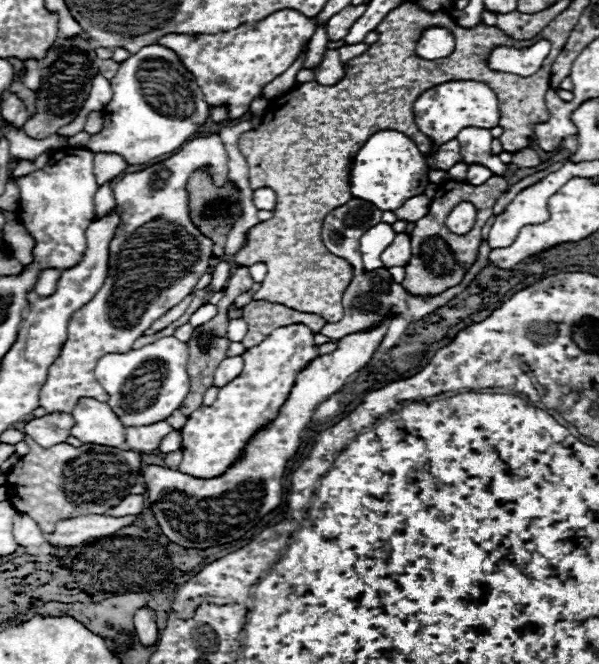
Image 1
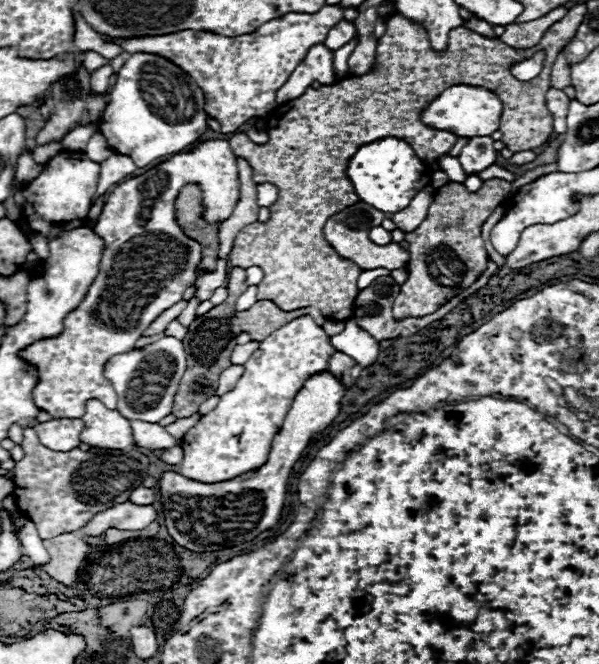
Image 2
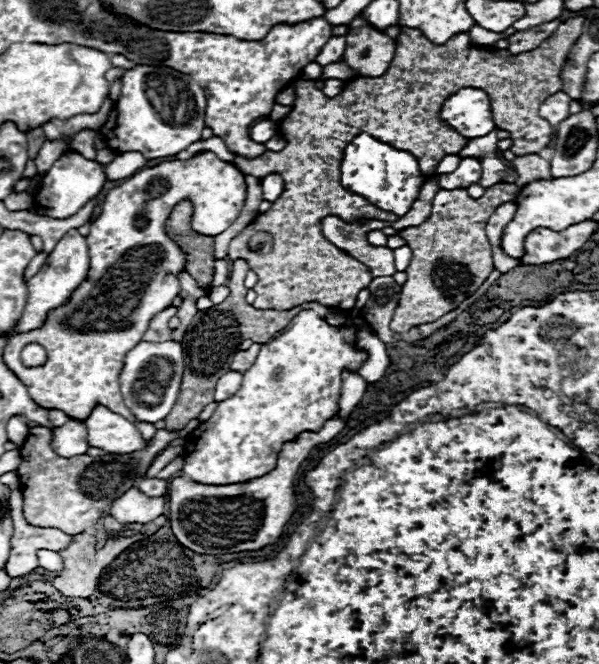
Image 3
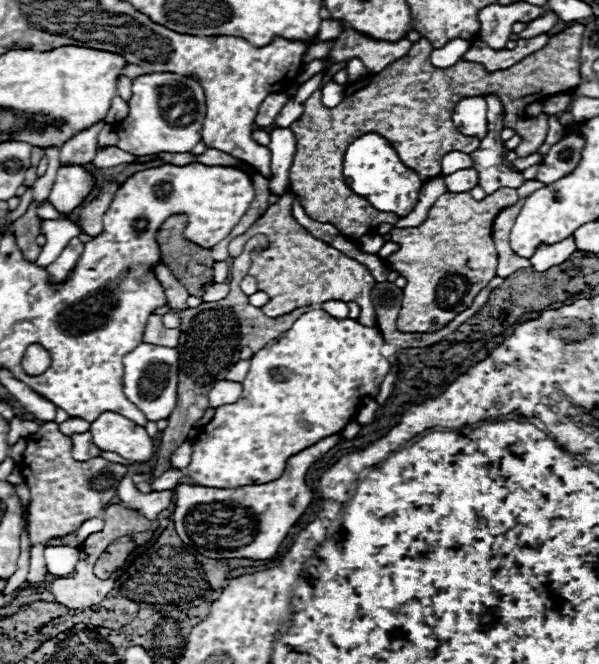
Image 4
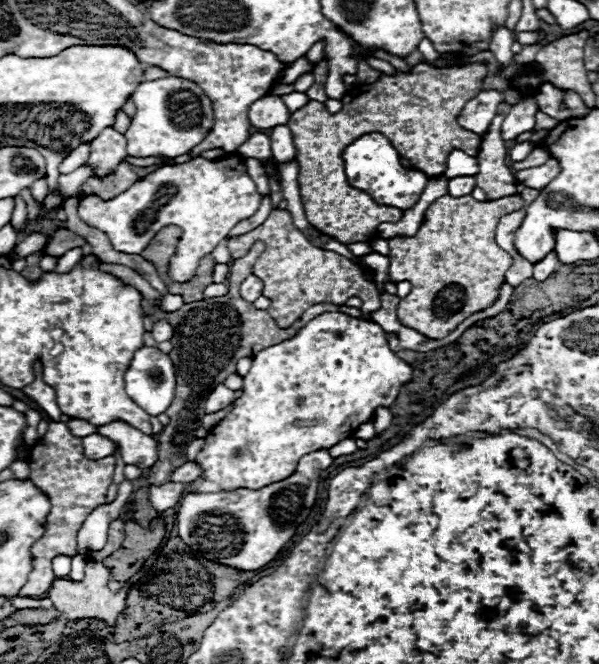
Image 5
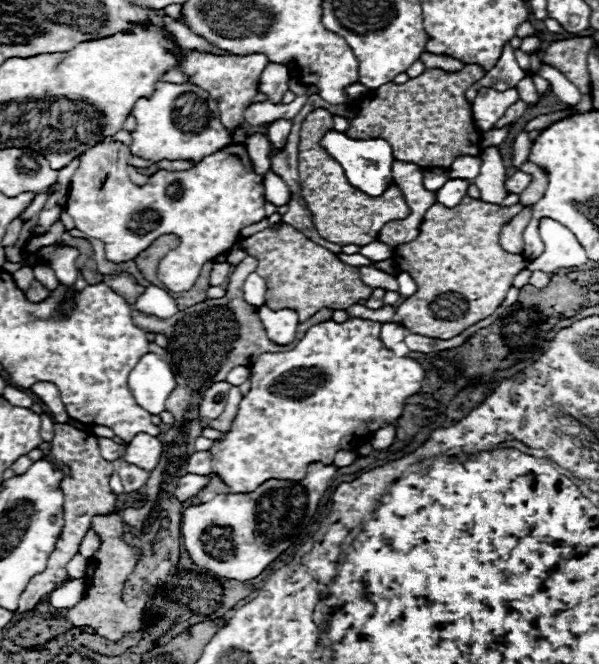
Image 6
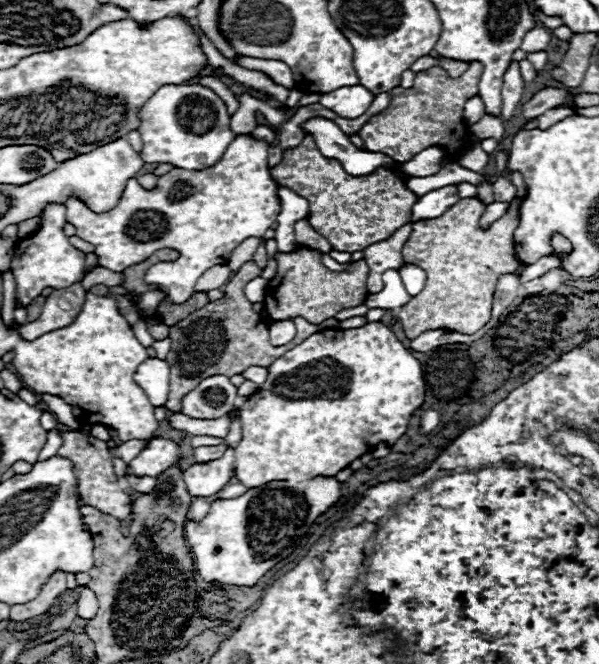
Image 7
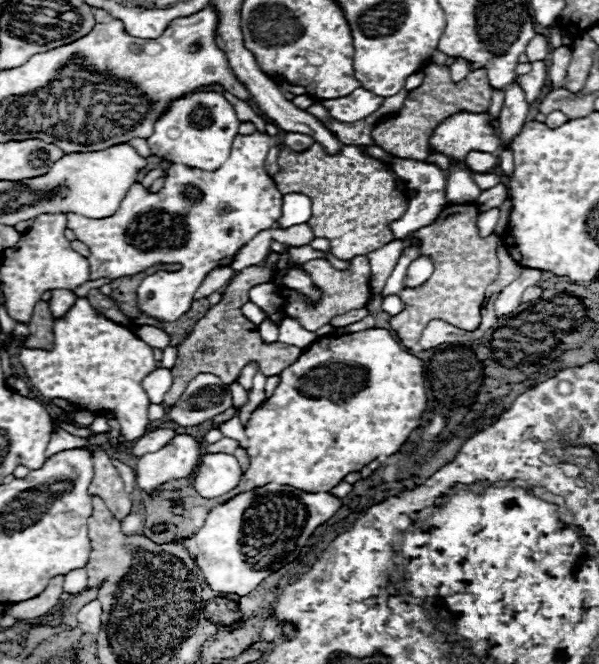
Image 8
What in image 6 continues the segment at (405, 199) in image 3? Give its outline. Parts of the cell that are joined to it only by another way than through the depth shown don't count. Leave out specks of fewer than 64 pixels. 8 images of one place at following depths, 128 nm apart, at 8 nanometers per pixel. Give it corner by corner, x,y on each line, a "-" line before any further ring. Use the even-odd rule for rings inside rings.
330,130
322,136
320,144
326,148
326,152
338,160
338,164
344,168
346,172
346,178
348,182
370,194
370,196
380,196
388,190
390,184
394,184
394,178
392,178
392,162
394,162
394,156
392,156
392,148
386,140
382,138
372,138
372,140
352,140
352,138
346,138
344,134
336,132
336,130
-
426,170
424,178
422,178
422,184
428,190
438,190
438,188
442,188
442,184
446,180
448,180
448,176
446,176
444,170

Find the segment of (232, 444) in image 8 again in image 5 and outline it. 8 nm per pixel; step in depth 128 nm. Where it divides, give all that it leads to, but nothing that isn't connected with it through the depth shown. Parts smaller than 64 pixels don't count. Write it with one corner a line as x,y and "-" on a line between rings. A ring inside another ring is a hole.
184,462
182,466
178,466
172,476
170,482
194,482
196,478
200,478
200,468
194,462

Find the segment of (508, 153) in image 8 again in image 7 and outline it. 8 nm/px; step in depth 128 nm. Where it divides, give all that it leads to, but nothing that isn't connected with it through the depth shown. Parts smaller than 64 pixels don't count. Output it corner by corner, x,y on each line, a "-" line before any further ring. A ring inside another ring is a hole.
484,116
480,118
476,124
470,126
470,134
474,136
474,140
482,140
482,138
496,138
498,142
504,136
504,126
502,126
502,118
492,118
492,116

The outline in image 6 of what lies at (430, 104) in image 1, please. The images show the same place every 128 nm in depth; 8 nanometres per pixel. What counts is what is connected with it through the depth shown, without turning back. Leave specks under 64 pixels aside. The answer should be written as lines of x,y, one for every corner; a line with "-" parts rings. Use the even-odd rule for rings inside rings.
480,88
472,102
472,120
480,132
492,130
498,118
508,106
519,100
518,90
498,92
492,88

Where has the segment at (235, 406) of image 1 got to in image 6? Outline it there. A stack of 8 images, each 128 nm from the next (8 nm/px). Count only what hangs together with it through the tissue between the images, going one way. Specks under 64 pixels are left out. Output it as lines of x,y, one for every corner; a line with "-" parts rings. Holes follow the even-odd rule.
348,318
344,322
334,322
334,320
324,320
314,324
304,338
296,344
296,348
292,348
290,352
266,352
262,356
258,356
258,360
252,364
252,376
250,376
250,392
242,398
238,414
232,422
232,428
228,432
222,432
222,440
214,442
214,446
210,448
210,462
212,462
212,474
216,474
230,490
234,492
250,492
254,488
258,488
260,484
264,484
266,480
300,480
306,476
306,468
310,462
332,462
334,454
342,448
354,448
352,444
360,438
372,436
382,424
396,424
396,420
400,418
406,398
416,394
422,386
424,380
424,368
418,366
416,360
412,358
398,358
392,350
388,350
382,340
380,340
380,322
372,322
372,320
362,320
362,318

